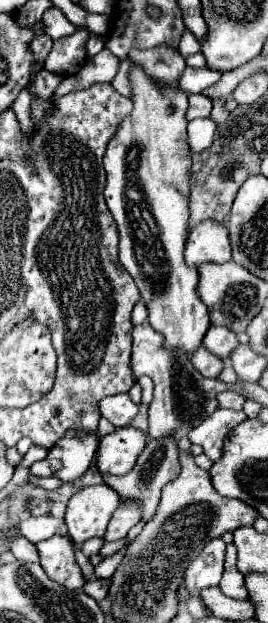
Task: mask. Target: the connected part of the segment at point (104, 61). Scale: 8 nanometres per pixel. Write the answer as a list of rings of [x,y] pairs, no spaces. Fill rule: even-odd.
[[[102,49],[96,57],[86,61],[86,65],[78,73],[78,77],[62,79],[62,83],[56,87],[54,95],[60,97],[60,95],[74,91],[76,87],[90,87],[92,83],[110,83],[114,79],[114,75],[118,73],[118,67],[120,67],[120,61],[110,51]]]

